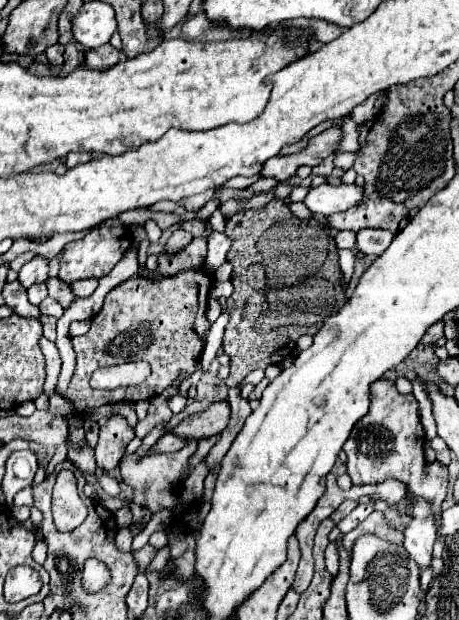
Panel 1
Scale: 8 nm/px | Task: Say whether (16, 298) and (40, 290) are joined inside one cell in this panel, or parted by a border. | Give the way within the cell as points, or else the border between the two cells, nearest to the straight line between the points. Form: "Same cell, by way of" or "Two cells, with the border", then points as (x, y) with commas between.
Two cells, with the border (27, 290), (28, 301), (30, 301), (32, 305), (39, 307)

